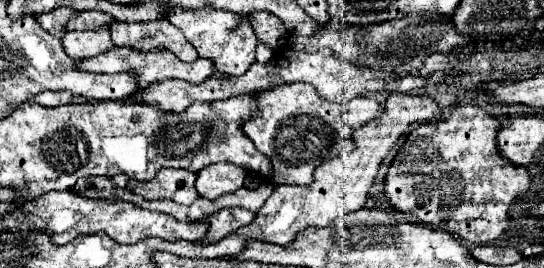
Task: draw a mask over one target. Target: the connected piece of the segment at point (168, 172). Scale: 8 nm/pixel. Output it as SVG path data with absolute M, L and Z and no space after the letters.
M162 168L150 182L130 180L128 188L146 200L168 198L178 204L190 206L198 198L194 182L196 182L196 174L192 174L190 170Z

